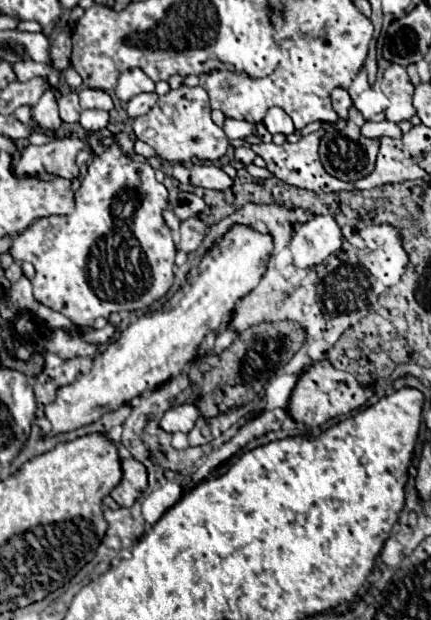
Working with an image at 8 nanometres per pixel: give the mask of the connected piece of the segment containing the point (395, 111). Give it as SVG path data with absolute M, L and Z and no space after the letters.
M389 65L383 73L381 91L389 99L385 115L389 121L403 121L415 115L413 107L413 85L407 77L407 71L401 65Z

